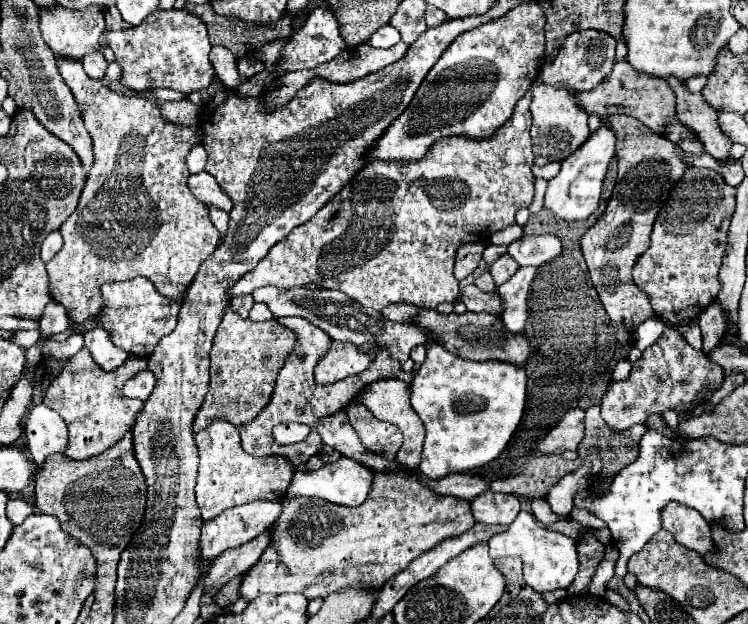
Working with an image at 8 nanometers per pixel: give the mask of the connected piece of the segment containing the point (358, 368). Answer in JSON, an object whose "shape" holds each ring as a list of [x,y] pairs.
{"shape":[[[332,341],[328,355],[316,365],[316,383],[336,383],[348,375],[362,373],[372,363],[372,353],[358,353],[350,343]]]}

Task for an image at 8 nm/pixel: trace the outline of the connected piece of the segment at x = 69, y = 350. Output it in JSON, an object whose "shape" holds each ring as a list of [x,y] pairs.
{"shape":[[[72,333],[68,339],[64,339],[64,341],[48,341],[48,343],[44,343],[44,357],[46,359],[58,359],[58,361],[62,361],[62,359],[70,359],[70,357],[74,357],[80,349],[82,349],[82,335],[80,333]]]}

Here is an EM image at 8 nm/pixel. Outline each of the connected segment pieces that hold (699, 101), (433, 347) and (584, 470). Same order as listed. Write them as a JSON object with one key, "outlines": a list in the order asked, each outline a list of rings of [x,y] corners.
{"outlines":[[[[672,79],[672,91],[676,93],[676,117],[680,123],[694,129],[704,143],[704,149],[714,159],[726,159],[732,141],[720,131],[716,111],[704,101],[702,93],[690,93],[684,83]]],[[[426,343],[426,361],[420,365],[410,389],[412,389],[412,407],[414,411],[418,413],[418,417],[422,419],[424,427],[426,427],[426,439],[424,439],[424,451],[422,451],[422,463],[420,463],[420,471],[430,477],[430,479],[440,479],[448,473],[464,473],[464,471],[470,471],[470,469],[476,469],[476,467],[482,467],[496,459],[508,445],[508,441],[512,439],[514,431],[518,429],[520,425],[520,419],[524,415],[524,407],[526,407],[526,381],[528,381],[528,375],[526,375],[526,369],[524,367],[516,367],[512,363],[504,363],[504,361],[482,361],[482,363],[476,363],[476,361],[468,361],[468,359],[462,359],[450,351],[446,351],[442,345],[436,345],[436,343]]],[[[592,449],[584,461],[584,465],[580,469],[576,469],[574,473],[566,475],[564,479],[560,479],[548,493],[546,501],[550,503],[552,511],[560,517],[568,517],[572,507],[574,507],[574,495],[582,489],[588,487],[588,481],[598,475],[598,471],[602,469],[602,461],[596,449]]]]}

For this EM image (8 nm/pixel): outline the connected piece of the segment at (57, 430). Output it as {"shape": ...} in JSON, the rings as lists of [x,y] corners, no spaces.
{"shape":[[[44,403],[30,409],[24,421],[24,433],[26,433],[26,447],[36,465],[42,465],[44,459],[52,453],[66,451],[68,427],[64,419]]]}

